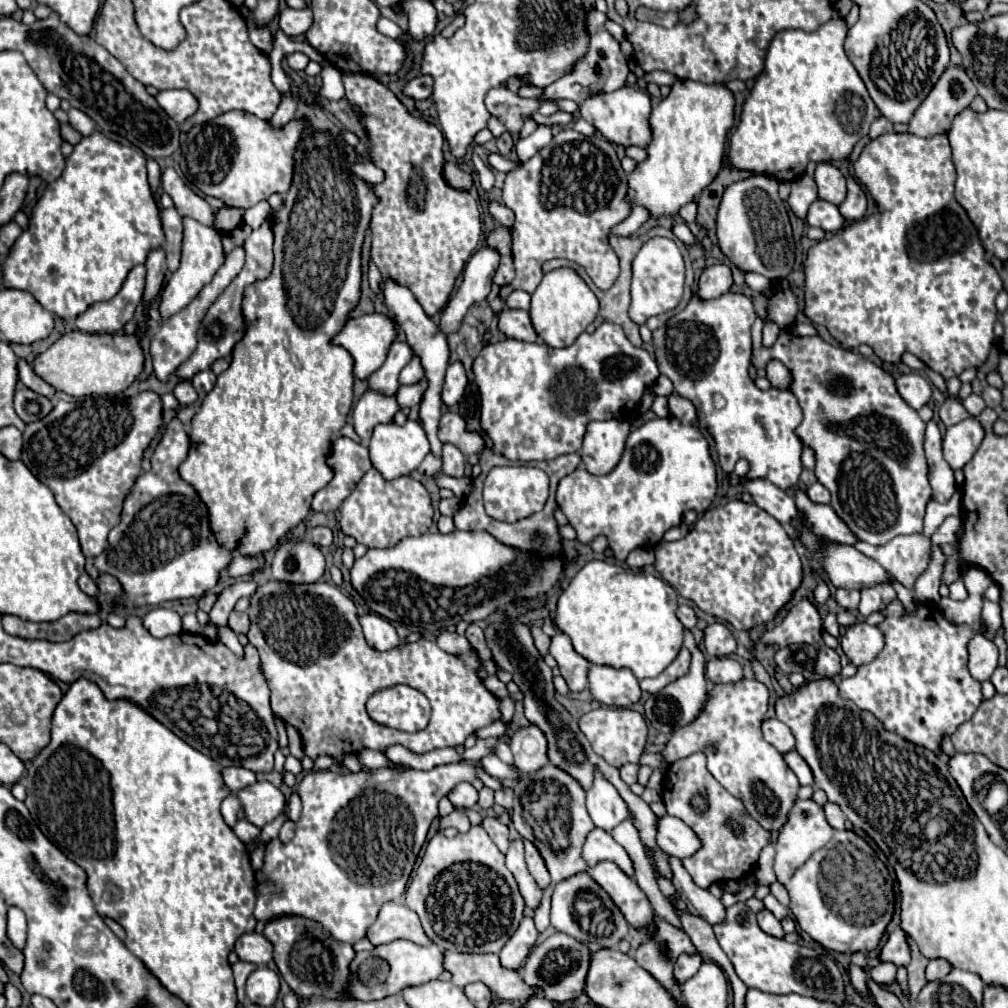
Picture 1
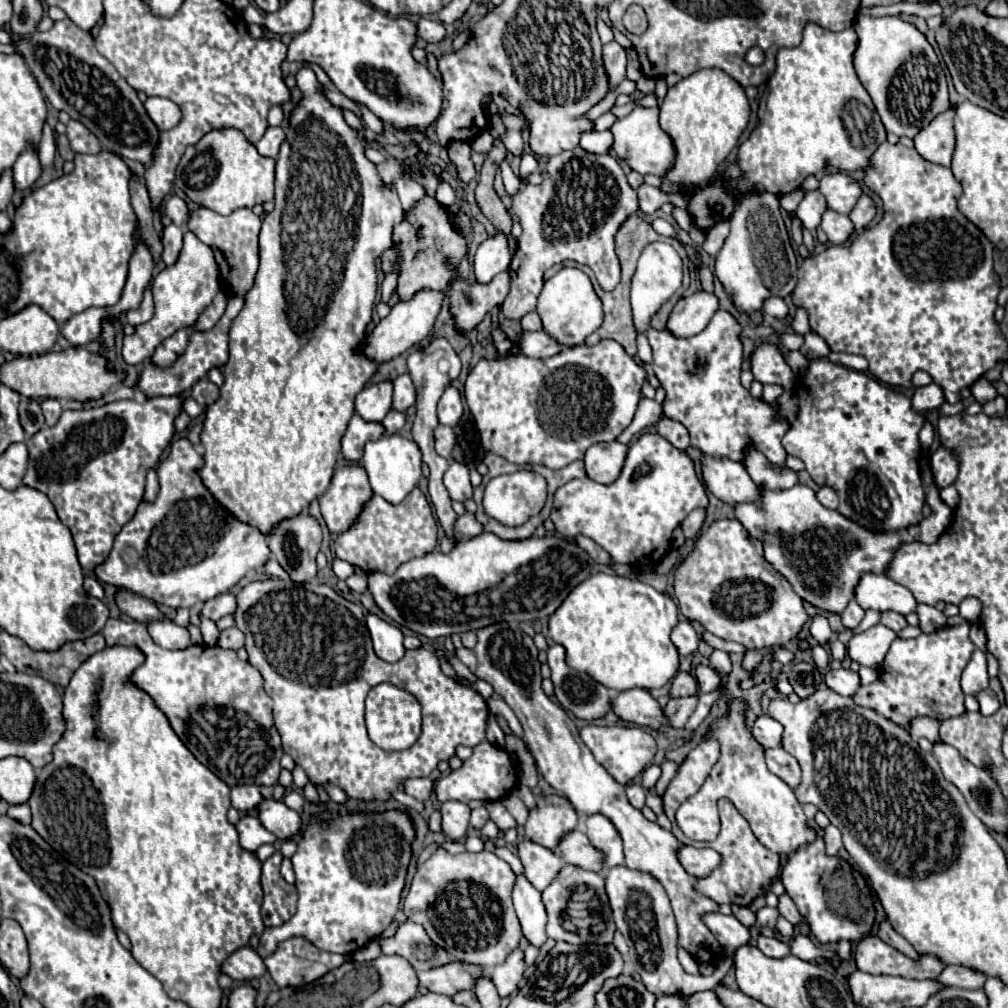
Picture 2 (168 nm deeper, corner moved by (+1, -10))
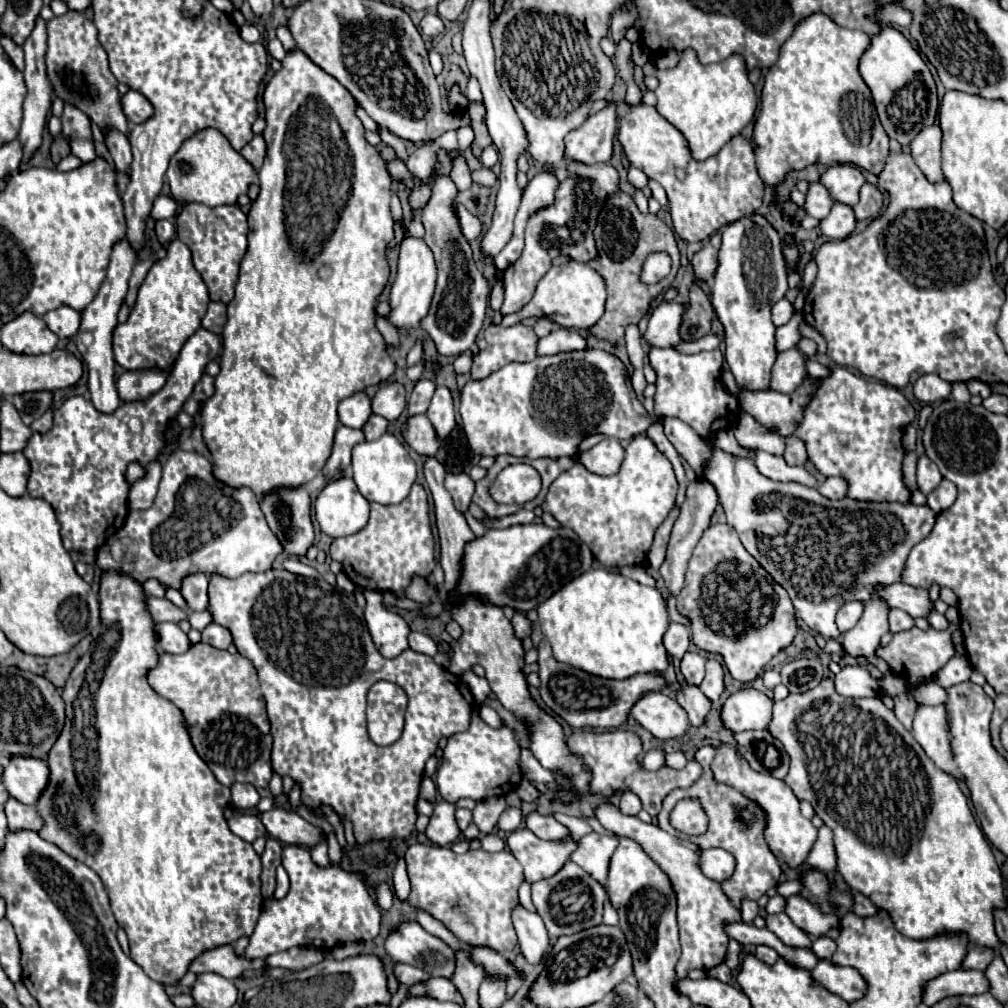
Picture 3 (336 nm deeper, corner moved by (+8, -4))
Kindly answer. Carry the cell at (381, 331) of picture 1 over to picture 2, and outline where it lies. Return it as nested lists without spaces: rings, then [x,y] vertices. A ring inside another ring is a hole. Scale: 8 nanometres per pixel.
[[[421,289],[419,293],[415,293],[415,297],[407,299],[407,301],[399,301],[397,305],[393,305],[391,313],[379,321],[379,325],[373,329],[373,333],[369,333],[361,345],[361,353],[365,353],[369,359],[383,363],[389,361],[397,355],[401,355],[403,351],[419,345],[431,331],[435,325],[435,319],[441,311],[441,303],[443,303],[445,293],[443,291],[433,291],[433,289]]]

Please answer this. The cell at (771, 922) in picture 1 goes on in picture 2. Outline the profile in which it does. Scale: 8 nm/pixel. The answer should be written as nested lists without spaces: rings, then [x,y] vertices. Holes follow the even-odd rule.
[[[759,935],[755,945],[767,955],[767,957],[773,957],[773,959],[779,959],[779,957],[787,957],[789,955],[789,945],[787,943],[781,943],[773,937],[763,937]]]

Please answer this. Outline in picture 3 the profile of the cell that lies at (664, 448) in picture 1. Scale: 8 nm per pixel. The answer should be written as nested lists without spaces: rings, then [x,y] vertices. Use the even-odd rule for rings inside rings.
[[[636,435],[630,445],[626,447],[626,457],[620,465],[620,471],[610,477],[598,477],[590,471],[586,471],[580,463],[572,467],[572,471],[564,471],[552,485],[550,491],[542,503],[542,509],[550,515],[554,515],[562,527],[572,529],[594,553],[600,565],[614,569],[618,565],[640,565],[646,561],[646,555],[652,547],[654,533],[662,525],[662,521],[668,517],[668,513],[674,509],[674,499],[678,493],[678,481],[672,469],[672,463],[666,459],[664,453],[656,449],[652,439],[646,435]]]

